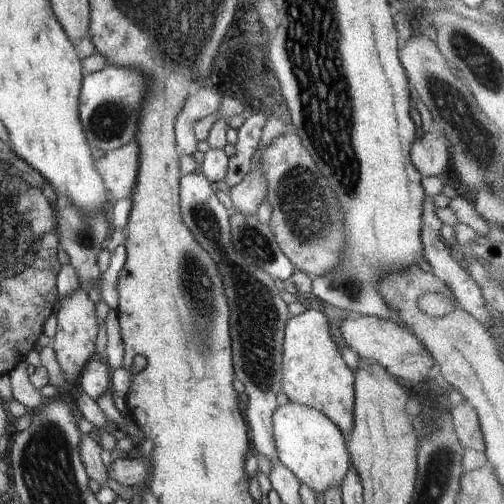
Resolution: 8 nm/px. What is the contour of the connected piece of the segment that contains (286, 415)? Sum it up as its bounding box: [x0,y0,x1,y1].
[272,401,350,494]

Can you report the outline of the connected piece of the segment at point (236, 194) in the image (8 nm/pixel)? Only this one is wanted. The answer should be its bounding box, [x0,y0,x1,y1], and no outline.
[228,166,267,216]

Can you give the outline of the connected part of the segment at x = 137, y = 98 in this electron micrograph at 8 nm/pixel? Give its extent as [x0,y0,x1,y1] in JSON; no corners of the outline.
[80,64,147,152]

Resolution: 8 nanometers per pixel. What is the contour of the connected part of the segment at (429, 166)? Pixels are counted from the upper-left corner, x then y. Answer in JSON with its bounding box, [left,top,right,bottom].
[410,132,448,176]

